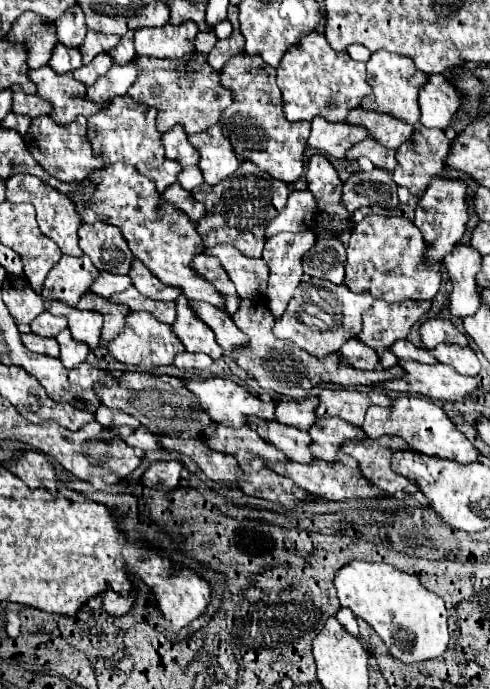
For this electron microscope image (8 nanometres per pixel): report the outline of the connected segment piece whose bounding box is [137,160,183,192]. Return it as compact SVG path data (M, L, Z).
M165 160L163 166L159 166L159 168L149 168L145 164L137 164L137 170L143 176L147 176L149 180L153 180L155 186L159 188L159 192L163 192L167 186L177 182L177 176L179 176L179 172L183 168L181 168L181 164L177 160Z

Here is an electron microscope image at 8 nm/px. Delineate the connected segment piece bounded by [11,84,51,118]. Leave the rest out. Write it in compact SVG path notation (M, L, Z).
M15 84L11 90L15 92L13 112L23 112L23 114L29 114L29 116L33 116L33 118L51 112L51 102L49 102L49 100L43 100L43 98L37 96L37 94L27 94L27 92L23 92L23 88L21 88L19 84Z

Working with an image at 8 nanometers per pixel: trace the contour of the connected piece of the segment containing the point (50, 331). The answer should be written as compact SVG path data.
M43 312L31 322L31 332L41 336L57 336L65 326L67 326L67 320L63 316L53 316L49 312Z

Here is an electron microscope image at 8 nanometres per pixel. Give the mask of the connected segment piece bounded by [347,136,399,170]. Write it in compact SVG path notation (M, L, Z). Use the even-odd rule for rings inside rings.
M369 136L367 140L355 144L351 148L351 152L347 152L347 158L349 160L357 160L361 156L367 156L377 168L383 168L383 170L393 170L397 168L397 158L395 158L397 150L391 150L391 148L385 148L379 140L375 140L373 136Z

